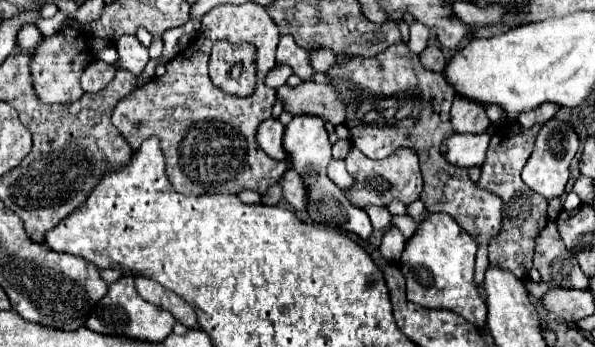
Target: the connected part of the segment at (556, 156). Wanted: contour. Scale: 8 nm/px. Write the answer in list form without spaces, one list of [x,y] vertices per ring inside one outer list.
[[[551,118],[549,122],[545,122],[537,134],[535,140],[535,148],[523,168],[523,182],[535,190],[537,194],[545,196],[547,200],[563,196],[565,186],[567,186],[567,178],[569,178],[569,164],[573,160],[573,156],[579,152],[579,134],[575,132],[575,128],[567,122],[561,122],[557,118]]]

